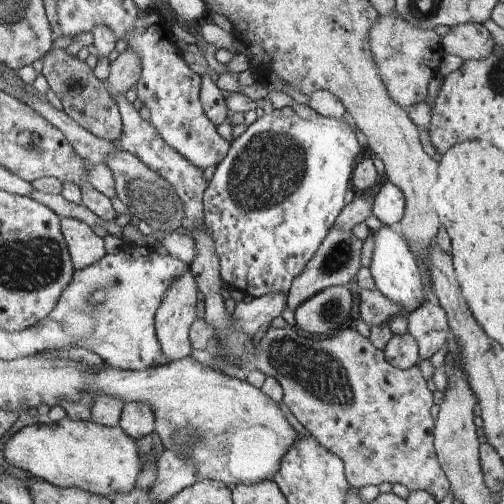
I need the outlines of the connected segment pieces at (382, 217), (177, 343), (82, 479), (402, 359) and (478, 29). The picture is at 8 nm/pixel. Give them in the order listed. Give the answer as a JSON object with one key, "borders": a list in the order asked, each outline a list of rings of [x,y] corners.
{"borders":[[[[390,181],[384,183],[373,198],[374,216],[386,226],[401,222],[405,213],[405,196],[402,190]]],[[[188,270],[182,276],[175,278],[171,282],[170,288],[167,289],[167,293],[164,294],[163,302],[156,313],[155,331],[168,361],[179,361],[180,359],[190,357],[193,350],[192,346],[190,346],[188,330],[190,330],[192,322],[197,319],[196,296],[198,296],[198,288],[196,288],[196,283],[194,278],[192,278],[191,271]]],[[[68,416],[49,424],[23,427],[5,443],[3,457],[12,466],[57,487],[82,488],[109,498],[114,494],[132,492],[137,485],[138,472],[142,470],[136,442],[123,427],[100,426]]],[[[406,332],[404,336],[393,334],[384,347],[383,353],[386,362],[402,370],[408,370],[420,362],[418,344],[410,336],[410,332]]],[[[480,23],[454,26],[441,38],[441,44],[445,54],[459,56],[465,61],[488,58],[495,47],[492,35]]]]}

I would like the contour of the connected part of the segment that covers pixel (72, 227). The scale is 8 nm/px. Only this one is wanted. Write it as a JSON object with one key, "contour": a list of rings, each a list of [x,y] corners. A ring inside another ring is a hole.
{"contour":[[[72,217],[63,218],[62,231],[70,248],[71,260],[75,262],[77,269],[83,269],[98,262],[105,255],[104,240],[88,223]]]}

